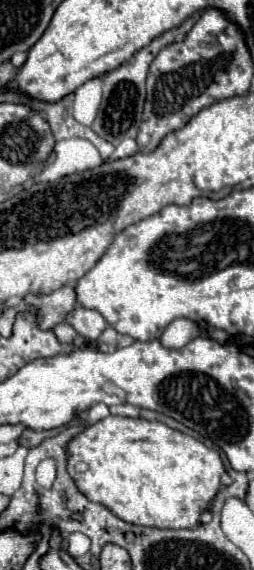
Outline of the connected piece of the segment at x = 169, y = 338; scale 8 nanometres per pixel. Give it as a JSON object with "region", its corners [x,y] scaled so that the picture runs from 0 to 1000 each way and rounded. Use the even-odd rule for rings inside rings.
{"region":[[[701,558],[638,582],[638,589],[622,596],[654,611],[724,611],[724,604],[740,604],[772,589],[787,589],[787,575],[772,572],[772,565],[732,561],[732,558]]]}

